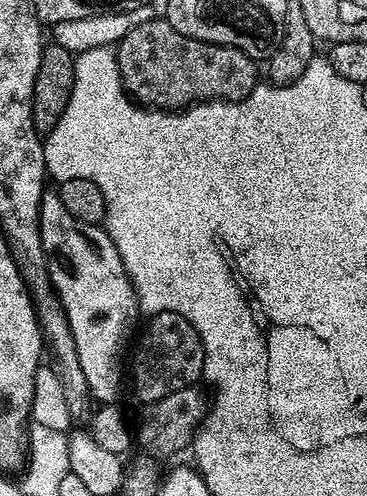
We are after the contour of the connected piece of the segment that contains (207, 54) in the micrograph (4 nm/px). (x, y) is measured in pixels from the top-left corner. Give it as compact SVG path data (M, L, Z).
M166 18L147 19L117 44L117 66L123 90L152 109L182 109L192 103L236 103L255 88L256 60L236 47L206 43L177 33Z

